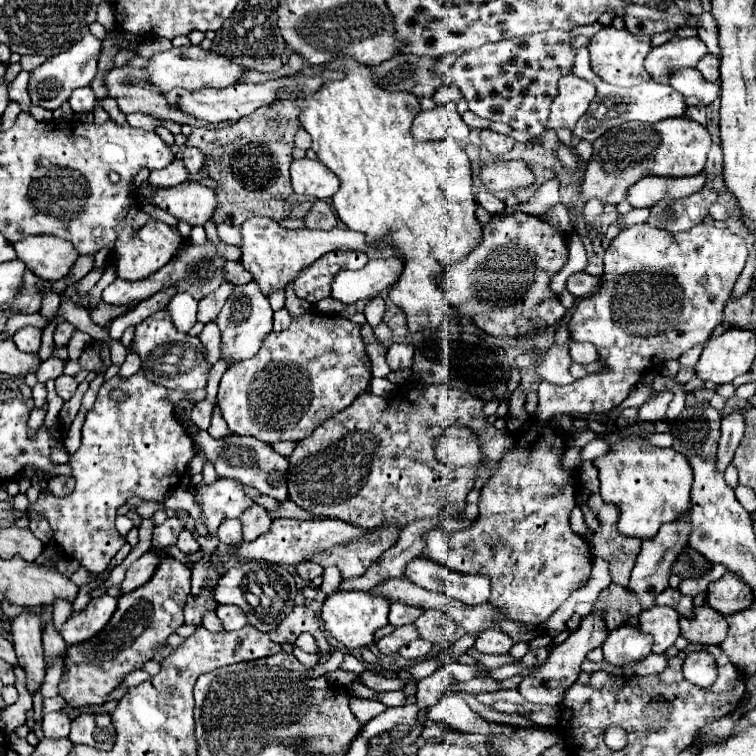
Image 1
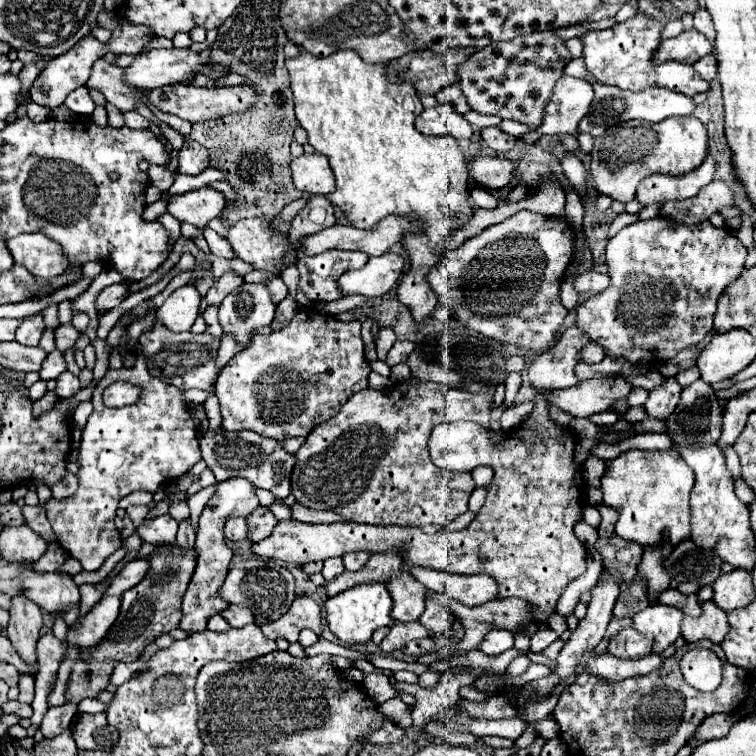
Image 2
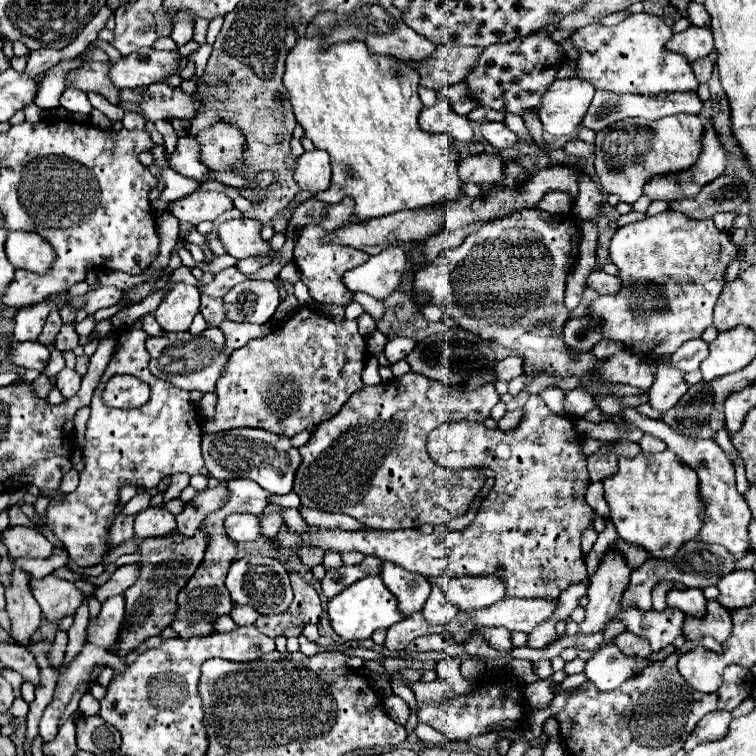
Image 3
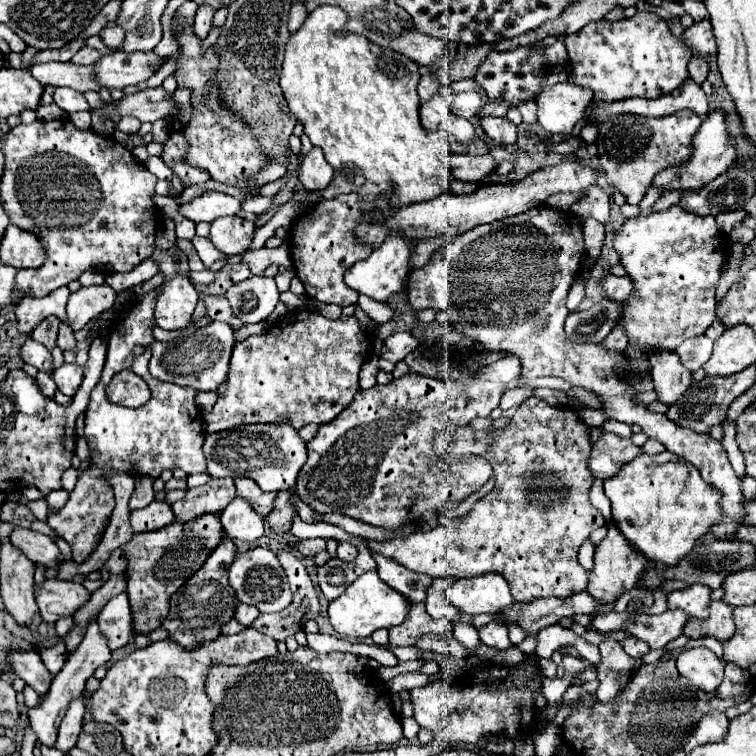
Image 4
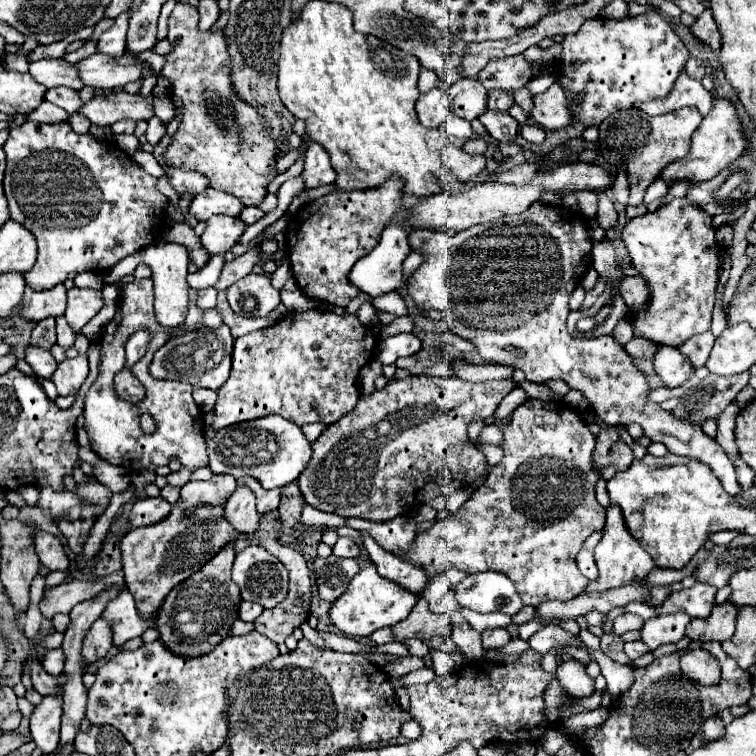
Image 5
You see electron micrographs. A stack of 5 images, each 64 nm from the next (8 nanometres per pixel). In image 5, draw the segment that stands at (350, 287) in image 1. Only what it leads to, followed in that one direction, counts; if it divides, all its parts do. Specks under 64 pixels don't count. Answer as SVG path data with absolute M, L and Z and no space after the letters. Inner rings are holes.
M392 222L390 226L384 228L378 246L364 258L360 258L354 266L352 272L348 274L348 280L358 286L364 294L368 294L370 298L378 298L386 292L398 290L404 282L402 276L402 262L406 260L406 256L410 254L410 244L408 244L408 234L404 228L404 222Z

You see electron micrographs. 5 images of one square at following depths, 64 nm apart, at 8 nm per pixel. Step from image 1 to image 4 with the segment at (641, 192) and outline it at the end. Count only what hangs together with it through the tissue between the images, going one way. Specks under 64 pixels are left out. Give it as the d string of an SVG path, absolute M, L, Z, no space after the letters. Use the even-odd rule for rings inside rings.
M710 112L704 118L698 134L694 136L694 156L682 166L672 166L672 168L666 168L660 174L656 174L656 178L652 180L652 186L662 188L664 192L668 192L668 190L680 190L680 192L700 190L702 186L712 182L716 176L726 172L734 164L734 158L736 158L736 152L730 142L730 136L728 136L728 126L726 126L724 116L720 112Z

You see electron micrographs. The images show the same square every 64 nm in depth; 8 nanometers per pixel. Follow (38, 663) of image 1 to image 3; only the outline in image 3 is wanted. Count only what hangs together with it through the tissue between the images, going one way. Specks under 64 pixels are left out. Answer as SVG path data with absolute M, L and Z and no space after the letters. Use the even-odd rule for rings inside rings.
M16 568L12 574L12 586L6 588L6 600L8 600L6 612L12 622L10 636L16 644L26 648L30 646L32 636L40 628L40 620L42 620L40 606L36 604L30 592L28 580L30 580L30 574Z

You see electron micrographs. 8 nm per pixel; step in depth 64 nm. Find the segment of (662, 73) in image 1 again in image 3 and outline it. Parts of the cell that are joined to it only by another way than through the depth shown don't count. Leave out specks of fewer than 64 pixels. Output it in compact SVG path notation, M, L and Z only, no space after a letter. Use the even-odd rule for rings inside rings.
M690 26L680 34L674 34L672 40L668 40L668 50L670 52L680 52L686 60L694 62L698 58L710 56L714 50L714 40L712 40L712 32L704 26Z

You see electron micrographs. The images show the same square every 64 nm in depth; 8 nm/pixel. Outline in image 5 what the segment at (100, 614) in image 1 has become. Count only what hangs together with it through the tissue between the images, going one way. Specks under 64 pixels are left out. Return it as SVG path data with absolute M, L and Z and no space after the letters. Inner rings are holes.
M126 588L120 592L120 596L116 596L114 600L108 602L102 616L108 616L108 620L112 620L112 642L114 642L114 646L122 646L124 642L128 642L136 636L142 636L144 630L154 626L152 620L144 620L138 614L136 602Z

